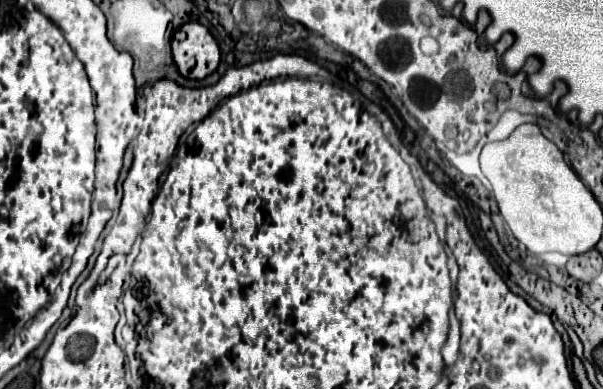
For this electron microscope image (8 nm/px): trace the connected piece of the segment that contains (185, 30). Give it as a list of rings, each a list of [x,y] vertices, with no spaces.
[[[196,22],[184,24],[172,40],[172,56],[184,78],[204,80],[218,68],[220,50],[210,32]]]

